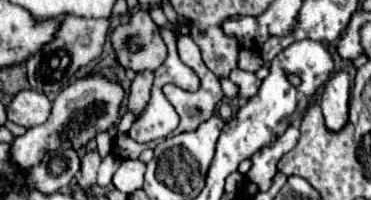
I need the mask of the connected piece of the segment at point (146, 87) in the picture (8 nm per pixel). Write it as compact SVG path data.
M141 71L141 73L135 75L135 79L133 79L133 83L131 83L127 101L129 101L129 109L131 109L135 115L141 115L145 103L149 101L153 77L155 77L153 71Z

